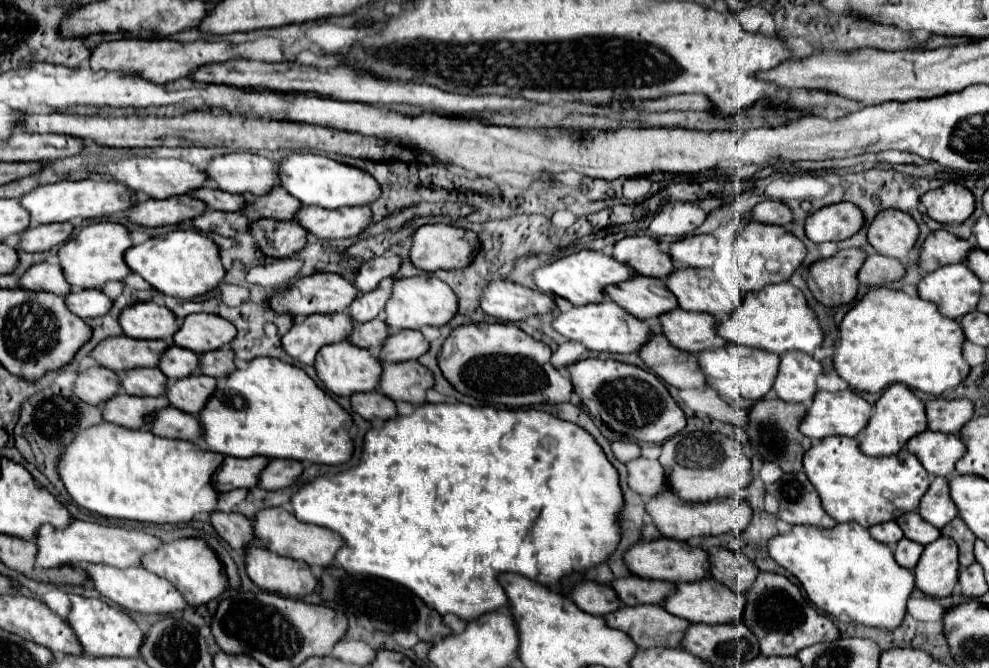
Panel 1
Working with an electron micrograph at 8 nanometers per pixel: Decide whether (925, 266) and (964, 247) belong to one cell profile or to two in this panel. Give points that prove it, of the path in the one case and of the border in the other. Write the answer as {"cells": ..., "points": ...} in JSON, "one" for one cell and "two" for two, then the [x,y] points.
{"cells":"one","points":[[932,252],[948,248]]}

